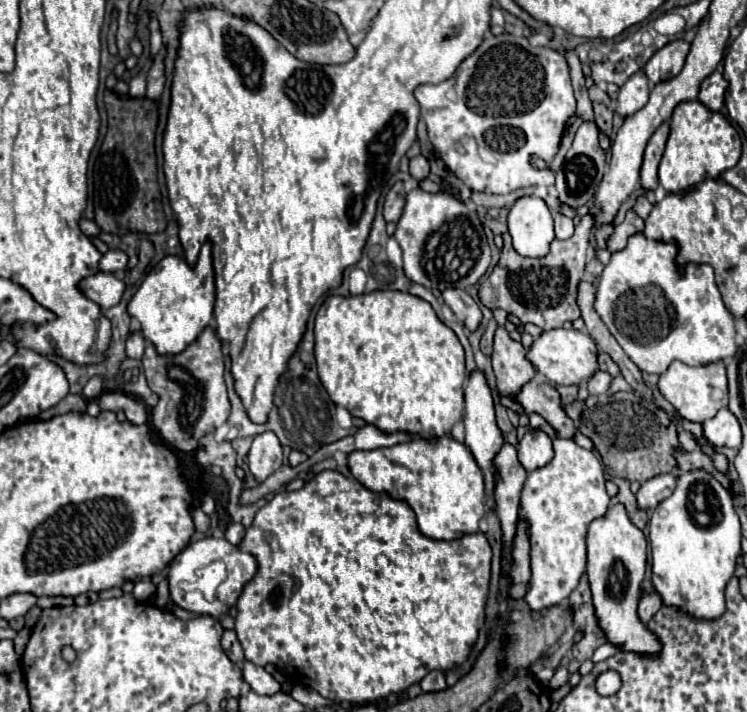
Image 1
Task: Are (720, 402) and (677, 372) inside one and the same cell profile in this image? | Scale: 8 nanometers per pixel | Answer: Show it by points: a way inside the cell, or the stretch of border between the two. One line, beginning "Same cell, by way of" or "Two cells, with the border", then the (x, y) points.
Same cell, by way of (714, 404), (702, 395)

